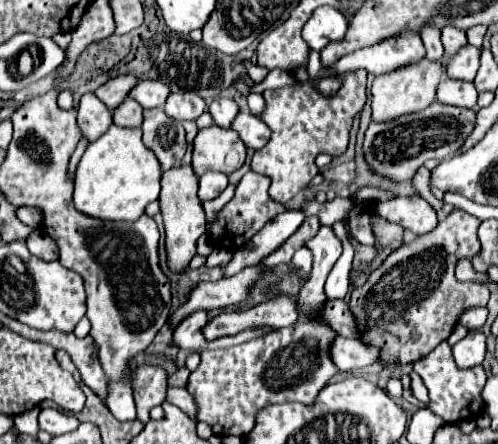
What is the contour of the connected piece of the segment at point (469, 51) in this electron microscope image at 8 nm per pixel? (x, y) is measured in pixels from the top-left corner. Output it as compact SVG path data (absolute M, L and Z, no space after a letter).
M467 44L459 50L459 54L449 62L447 66L447 76L453 80L465 80L465 82L473 82L475 74L477 74L477 66L479 66L479 48Z

